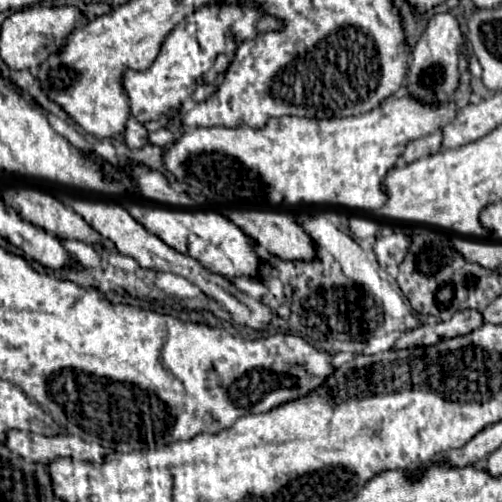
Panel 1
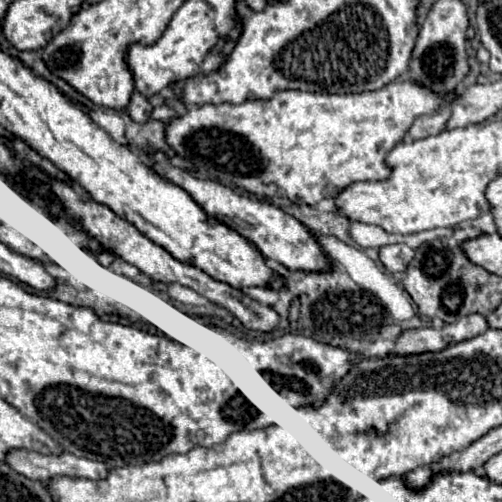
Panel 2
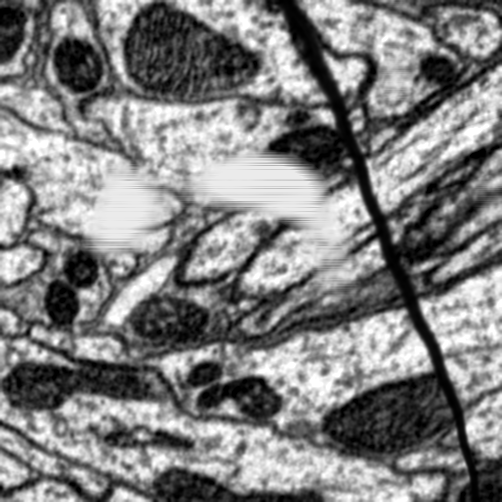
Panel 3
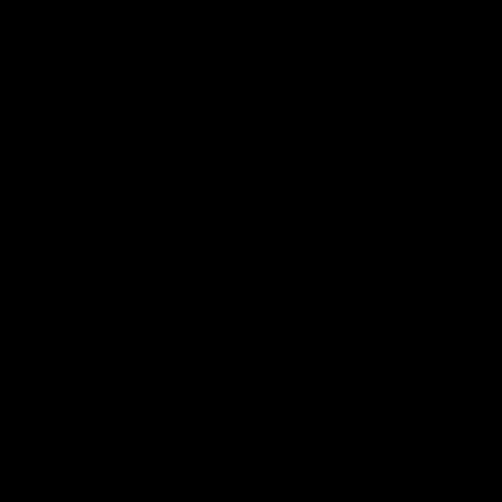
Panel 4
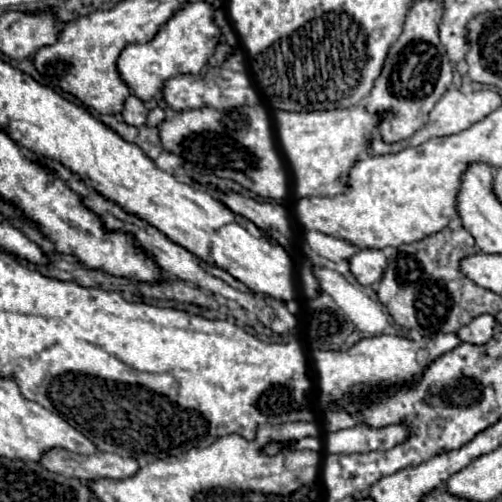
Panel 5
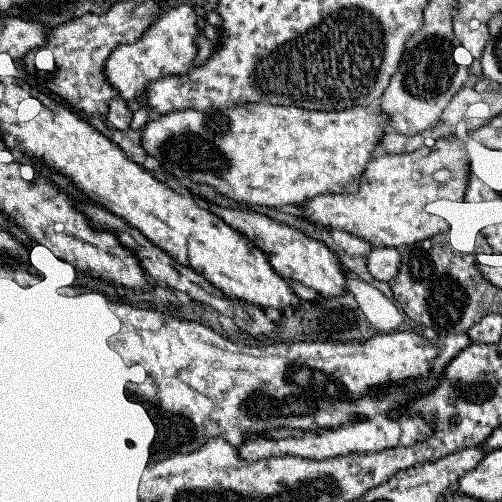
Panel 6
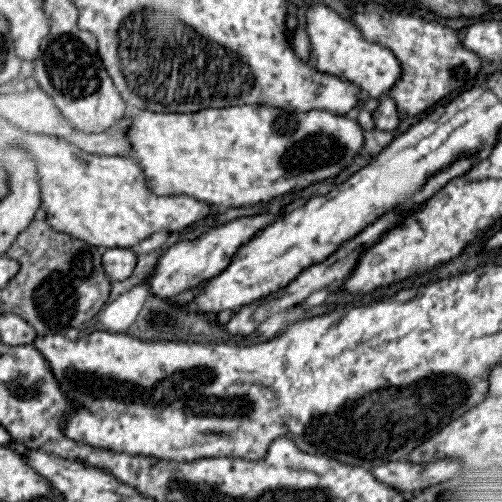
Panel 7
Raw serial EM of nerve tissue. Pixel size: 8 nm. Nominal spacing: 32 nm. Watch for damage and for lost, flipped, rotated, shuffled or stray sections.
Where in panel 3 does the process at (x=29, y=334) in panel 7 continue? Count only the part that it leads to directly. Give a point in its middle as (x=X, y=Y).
(x=10, y=325)

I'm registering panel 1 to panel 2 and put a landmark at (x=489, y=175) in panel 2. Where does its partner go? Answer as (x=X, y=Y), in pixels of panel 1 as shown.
(x=481, y=198)

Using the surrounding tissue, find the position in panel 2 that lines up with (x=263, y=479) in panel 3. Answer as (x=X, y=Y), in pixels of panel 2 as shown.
(x=238, y=488)

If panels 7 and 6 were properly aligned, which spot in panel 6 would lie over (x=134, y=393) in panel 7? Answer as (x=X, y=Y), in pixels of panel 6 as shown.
(x=367, y=393)

